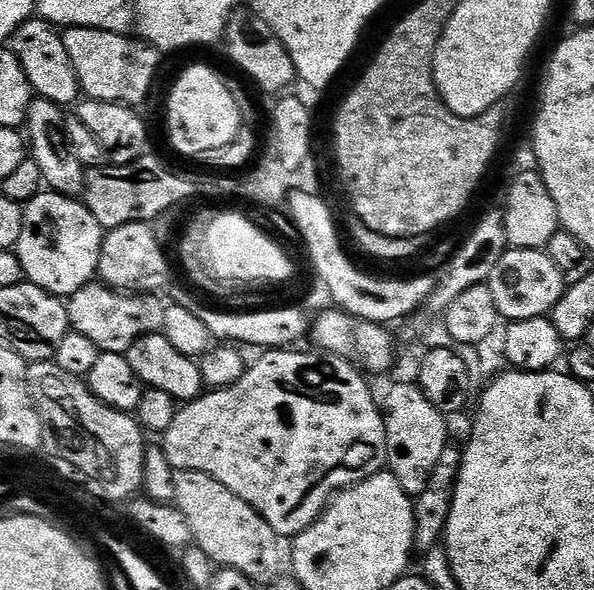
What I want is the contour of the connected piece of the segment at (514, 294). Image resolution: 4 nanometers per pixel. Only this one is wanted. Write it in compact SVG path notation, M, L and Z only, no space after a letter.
M516 247L508 249L495 264L491 272L489 286L493 301L504 320L526 323L529 319L541 319L550 316L561 301L565 290L565 280L561 269L553 265L546 250L529 251Z

